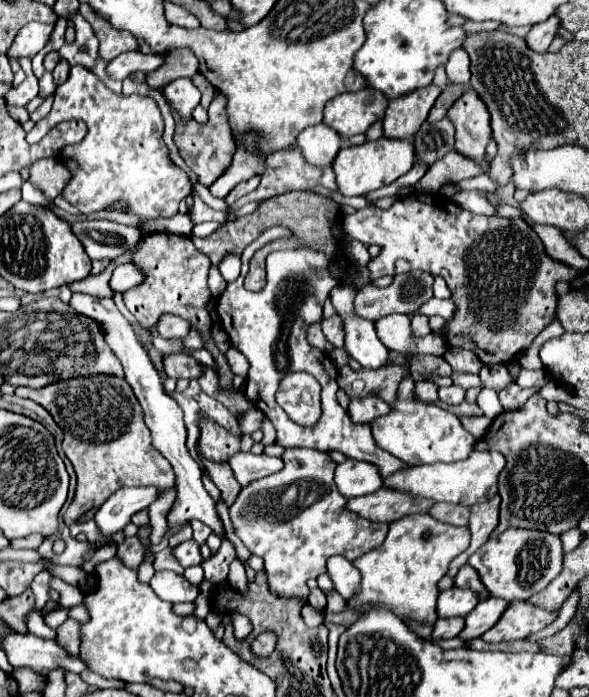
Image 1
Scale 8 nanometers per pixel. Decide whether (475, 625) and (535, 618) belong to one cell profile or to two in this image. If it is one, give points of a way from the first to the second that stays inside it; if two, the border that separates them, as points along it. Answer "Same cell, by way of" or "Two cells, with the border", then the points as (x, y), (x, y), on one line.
Two cells, with the border (480, 638), (492, 626), (496, 625), (496, 622), (500, 620), (508, 609), (509, 603)

